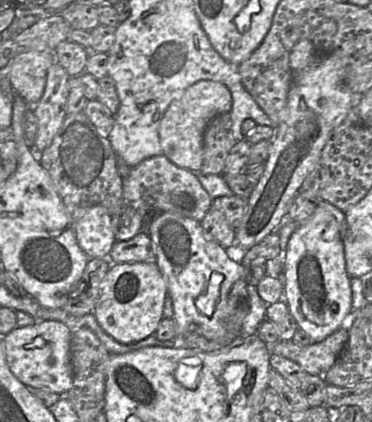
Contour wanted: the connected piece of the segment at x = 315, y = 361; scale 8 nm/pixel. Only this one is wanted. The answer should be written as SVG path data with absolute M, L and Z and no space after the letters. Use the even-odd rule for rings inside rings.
M345 324L323 341L307 347L298 347L292 341L267 345L270 354L276 354L299 364L308 374L323 376L337 361L348 342Z

